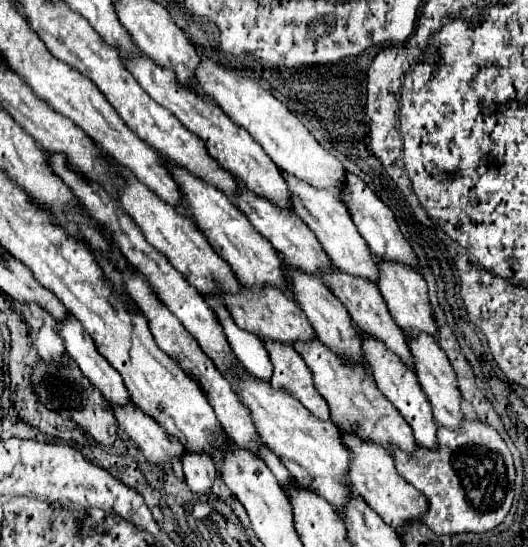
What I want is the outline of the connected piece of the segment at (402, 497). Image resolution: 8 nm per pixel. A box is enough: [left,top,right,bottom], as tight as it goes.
[338,428,426,528]

